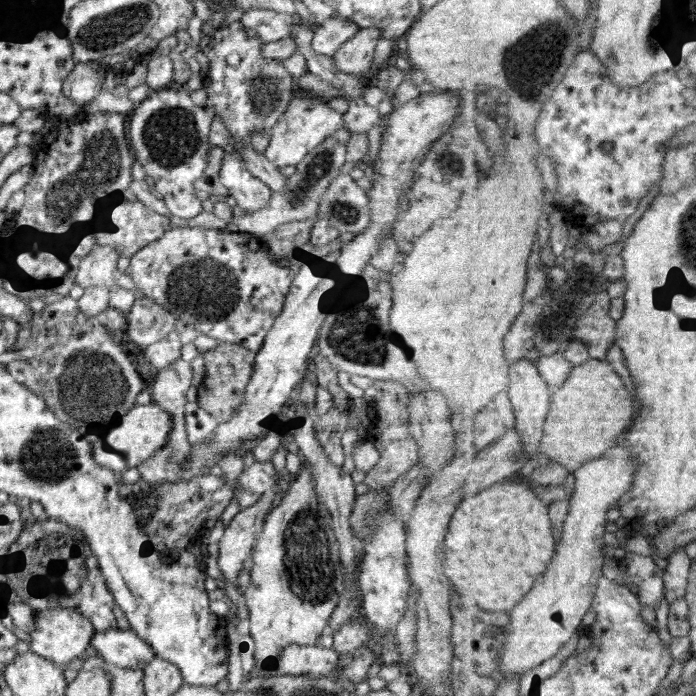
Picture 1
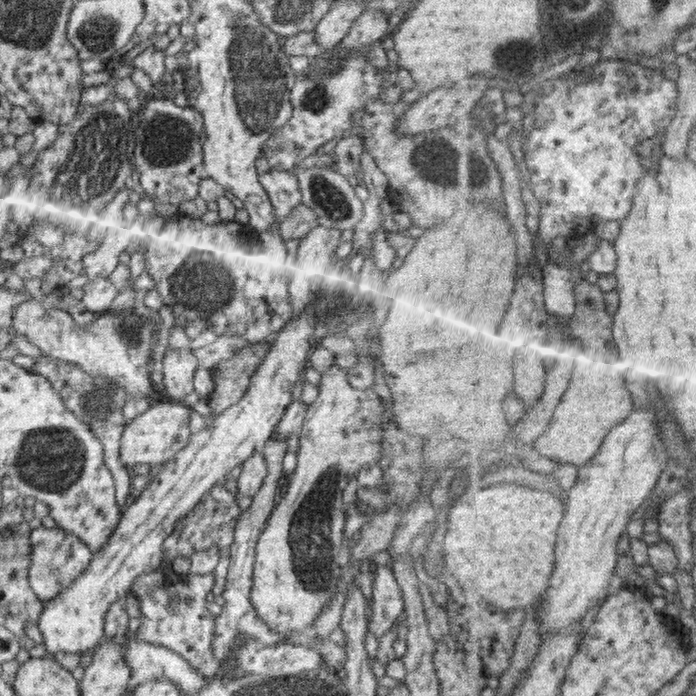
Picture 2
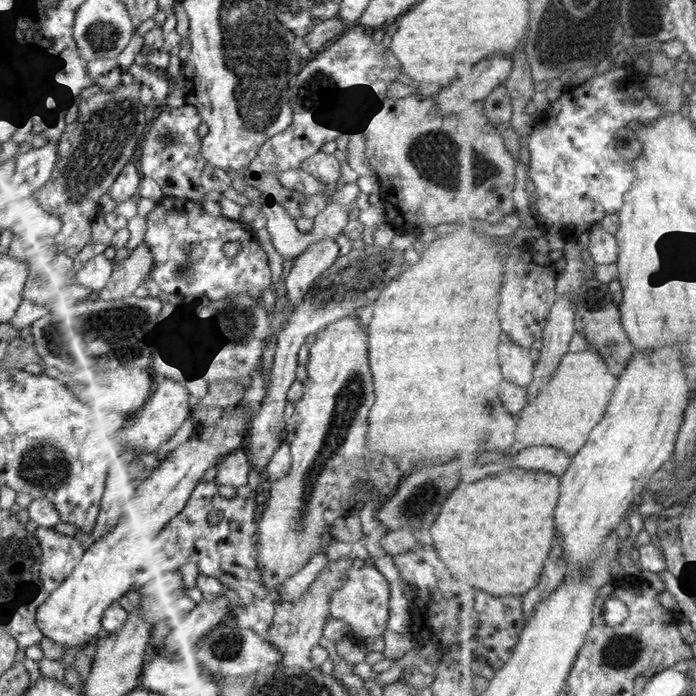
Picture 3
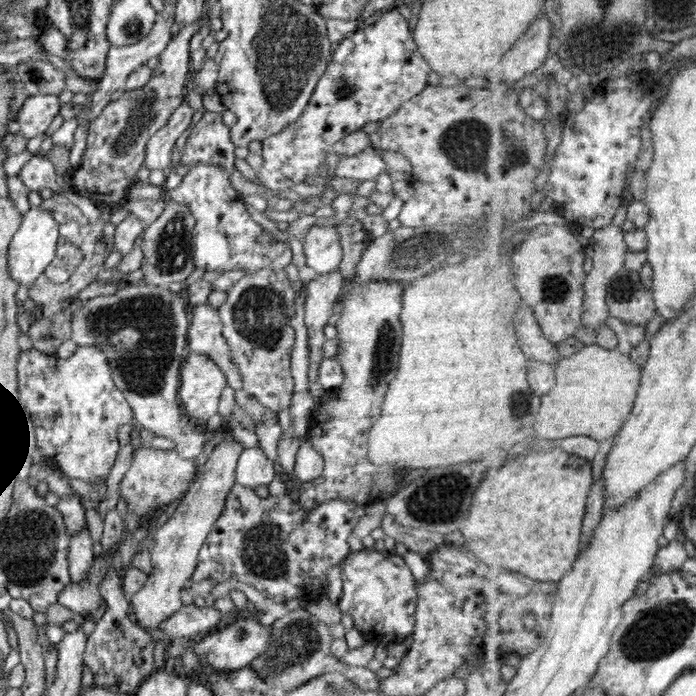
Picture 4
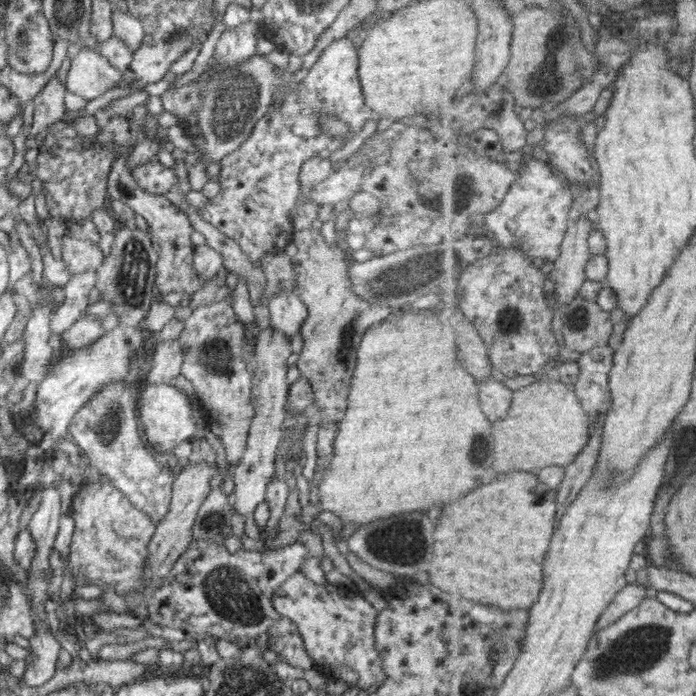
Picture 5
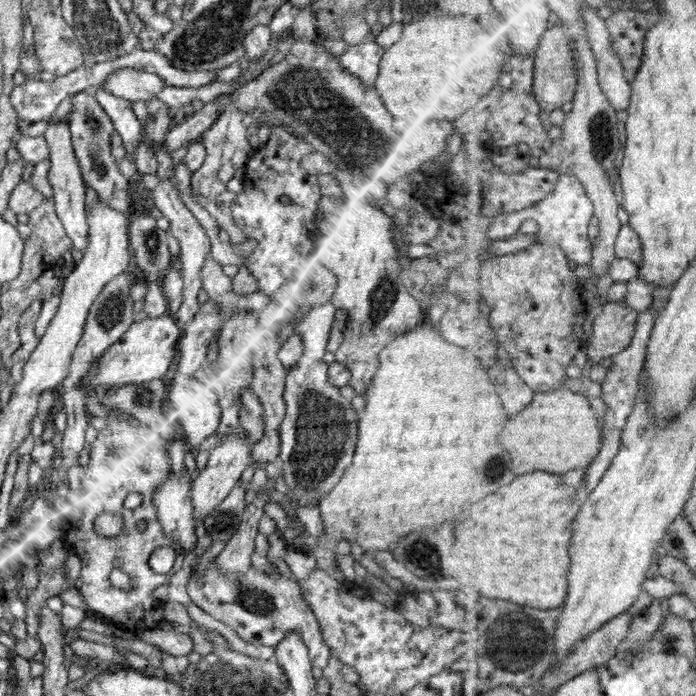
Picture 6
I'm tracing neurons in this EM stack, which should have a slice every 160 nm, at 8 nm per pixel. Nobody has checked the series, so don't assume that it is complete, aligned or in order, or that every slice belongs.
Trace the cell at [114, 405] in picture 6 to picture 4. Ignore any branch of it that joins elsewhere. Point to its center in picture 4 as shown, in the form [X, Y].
[157, 478]

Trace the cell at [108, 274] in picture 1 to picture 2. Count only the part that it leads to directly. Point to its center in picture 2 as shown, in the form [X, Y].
[103, 263]

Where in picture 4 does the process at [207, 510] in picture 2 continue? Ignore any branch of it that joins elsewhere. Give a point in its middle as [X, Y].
[269, 544]

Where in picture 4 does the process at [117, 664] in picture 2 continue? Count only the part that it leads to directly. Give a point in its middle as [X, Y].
[175, 546]

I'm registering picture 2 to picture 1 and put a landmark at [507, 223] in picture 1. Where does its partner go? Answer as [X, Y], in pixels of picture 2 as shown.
[502, 222]

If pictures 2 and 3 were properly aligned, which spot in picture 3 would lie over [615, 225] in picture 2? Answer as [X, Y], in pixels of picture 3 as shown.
[617, 220]

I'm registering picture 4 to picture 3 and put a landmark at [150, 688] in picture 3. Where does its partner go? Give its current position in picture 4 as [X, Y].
[171, 665]

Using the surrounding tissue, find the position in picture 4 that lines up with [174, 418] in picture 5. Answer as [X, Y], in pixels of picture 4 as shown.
[216, 376]

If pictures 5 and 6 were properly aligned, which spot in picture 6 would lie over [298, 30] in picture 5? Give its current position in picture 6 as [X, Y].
[322, 35]

